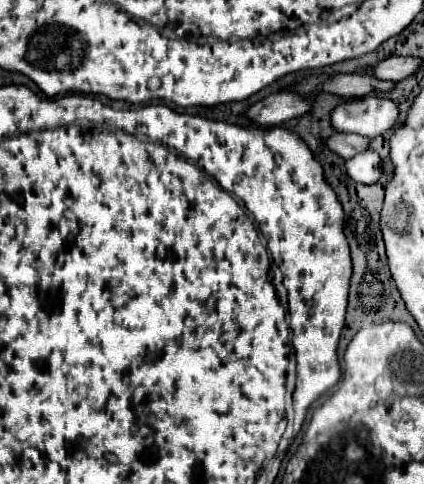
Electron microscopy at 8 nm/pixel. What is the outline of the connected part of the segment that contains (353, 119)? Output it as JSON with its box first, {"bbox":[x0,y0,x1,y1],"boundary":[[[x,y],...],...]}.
{"bbox":[329,95,397,139],"boundary":[[[365,95],[359,99],[347,99],[339,103],[331,111],[329,121],[335,131],[357,133],[371,139],[393,129],[397,117],[397,105],[391,99]]]}

